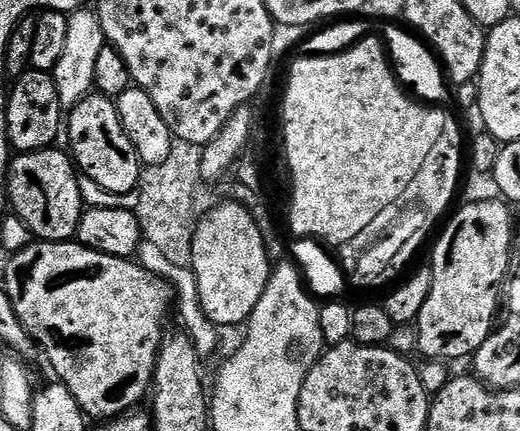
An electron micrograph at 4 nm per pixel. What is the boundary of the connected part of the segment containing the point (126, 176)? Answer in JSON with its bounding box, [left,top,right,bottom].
[65,94,141,195]

